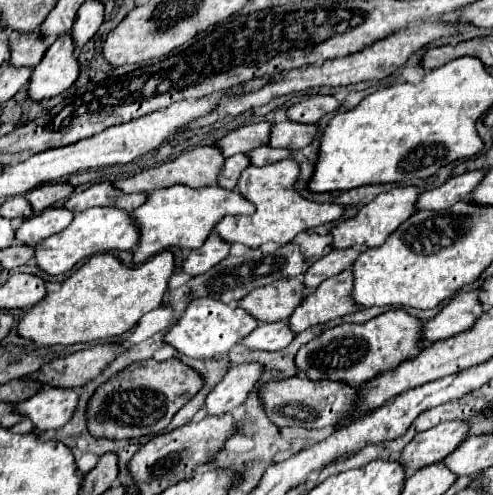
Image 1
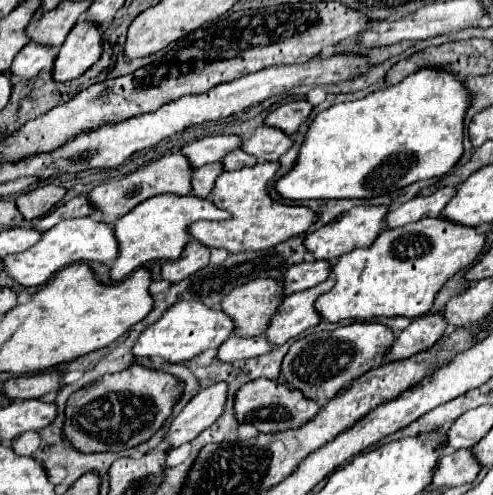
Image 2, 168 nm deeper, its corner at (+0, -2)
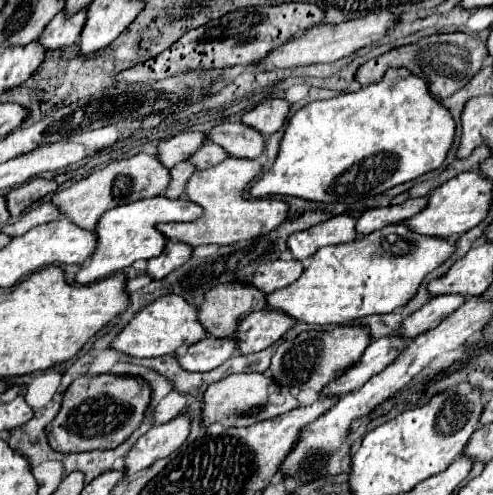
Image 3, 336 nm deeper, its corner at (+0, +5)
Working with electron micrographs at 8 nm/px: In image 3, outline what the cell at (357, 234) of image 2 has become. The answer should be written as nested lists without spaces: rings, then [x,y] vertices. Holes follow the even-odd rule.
[[[342,213],[334,215],[332,219],[318,223],[306,231],[294,233],[288,237],[288,247],[298,261],[308,261],[320,247],[336,245],[336,243],[348,243],[354,241],[356,235],[356,217]]]

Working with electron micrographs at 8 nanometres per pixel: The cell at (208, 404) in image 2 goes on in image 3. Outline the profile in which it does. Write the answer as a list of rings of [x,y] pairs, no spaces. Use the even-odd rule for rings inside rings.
[[[188,413],[176,415],[174,419],[152,427],[146,435],[142,435],[136,445],[128,451],[126,459],[126,475],[132,475],[158,459],[168,457],[172,451],[176,451],[190,435],[192,419]]]

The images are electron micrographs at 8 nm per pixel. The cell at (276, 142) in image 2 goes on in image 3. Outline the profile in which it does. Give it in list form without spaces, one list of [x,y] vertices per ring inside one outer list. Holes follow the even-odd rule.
[[[224,123],[208,131],[208,139],[224,147],[230,157],[258,159],[266,147],[264,135],[244,123]]]

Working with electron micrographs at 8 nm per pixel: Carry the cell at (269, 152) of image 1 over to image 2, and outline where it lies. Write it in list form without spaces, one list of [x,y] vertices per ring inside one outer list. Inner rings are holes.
[[[236,148],[236,150],[228,152],[228,156],[224,156],[224,160],[222,160],[220,164],[222,164],[224,170],[234,170],[234,168],[240,170],[240,168],[244,168],[244,166],[256,164],[256,158],[250,156],[250,154],[246,154],[246,152],[242,152],[240,148]]]

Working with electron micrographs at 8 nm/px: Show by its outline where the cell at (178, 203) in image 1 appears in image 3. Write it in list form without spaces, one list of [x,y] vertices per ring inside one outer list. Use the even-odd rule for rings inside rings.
[[[158,195],[152,199],[140,199],[134,203],[110,209],[108,213],[104,213],[104,217],[100,219],[100,225],[96,227],[96,235],[98,235],[96,253],[92,255],[92,259],[88,259],[82,265],[82,269],[76,275],[76,281],[84,285],[94,283],[116,271],[130,267],[138,259],[158,257],[160,253],[164,253],[164,247],[166,247],[166,237],[164,233],[158,231],[158,225],[168,223],[168,221],[194,221],[202,213],[204,209],[190,199],[186,197],[168,199],[166,195]]]

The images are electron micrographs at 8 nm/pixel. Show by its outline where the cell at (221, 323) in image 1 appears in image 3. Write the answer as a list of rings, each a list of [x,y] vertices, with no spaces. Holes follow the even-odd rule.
[[[164,295],[158,301],[154,301],[152,305],[144,307],[144,311],[140,311],[120,333],[118,337],[112,341],[114,349],[124,351],[126,355],[132,357],[160,357],[160,355],[172,355],[176,353],[180,347],[190,347],[196,341],[202,341],[208,333],[202,327],[202,323],[198,321],[198,313],[200,309],[196,309],[196,305],[186,303],[184,297],[178,295]]]

